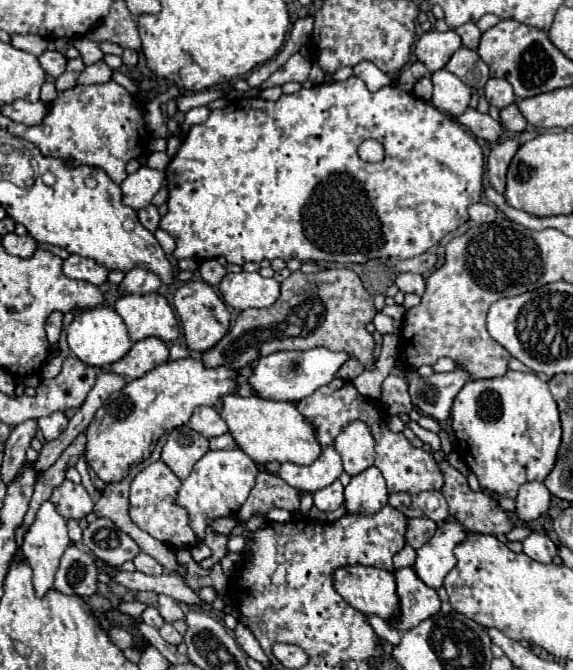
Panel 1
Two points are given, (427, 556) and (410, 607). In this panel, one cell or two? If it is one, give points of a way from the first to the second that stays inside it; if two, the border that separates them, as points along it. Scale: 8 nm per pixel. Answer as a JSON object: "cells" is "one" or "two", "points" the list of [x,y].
{"cells":"two","points":[[413,567],[417,576],[427,586],[437,589]]}

